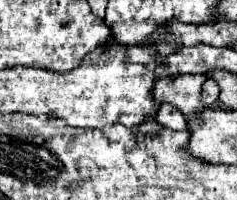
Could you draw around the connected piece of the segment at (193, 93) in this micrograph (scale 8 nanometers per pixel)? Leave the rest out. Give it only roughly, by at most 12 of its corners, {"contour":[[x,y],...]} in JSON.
{"contour":[[206,75],[164,77],[154,89],[158,101],[178,107],[186,121],[200,125]]}

